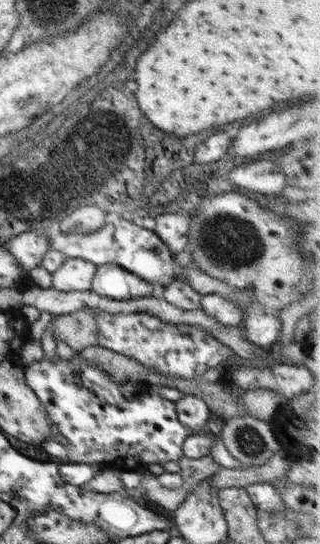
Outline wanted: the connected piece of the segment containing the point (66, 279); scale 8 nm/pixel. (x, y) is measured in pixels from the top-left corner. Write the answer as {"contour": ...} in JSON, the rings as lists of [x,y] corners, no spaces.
{"contour":[[[67,258],[51,275],[51,287],[59,291],[91,290],[97,266],[81,258]]]}

